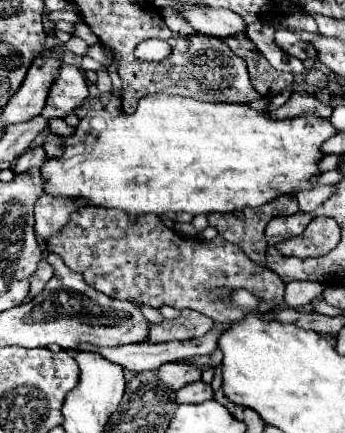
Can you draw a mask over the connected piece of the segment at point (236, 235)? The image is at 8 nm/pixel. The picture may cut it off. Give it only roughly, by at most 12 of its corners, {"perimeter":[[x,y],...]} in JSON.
{"perimeter":[[280,195],[258,209],[210,213],[218,233],[264,265],[264,227],[274,215],[298,211]]}

